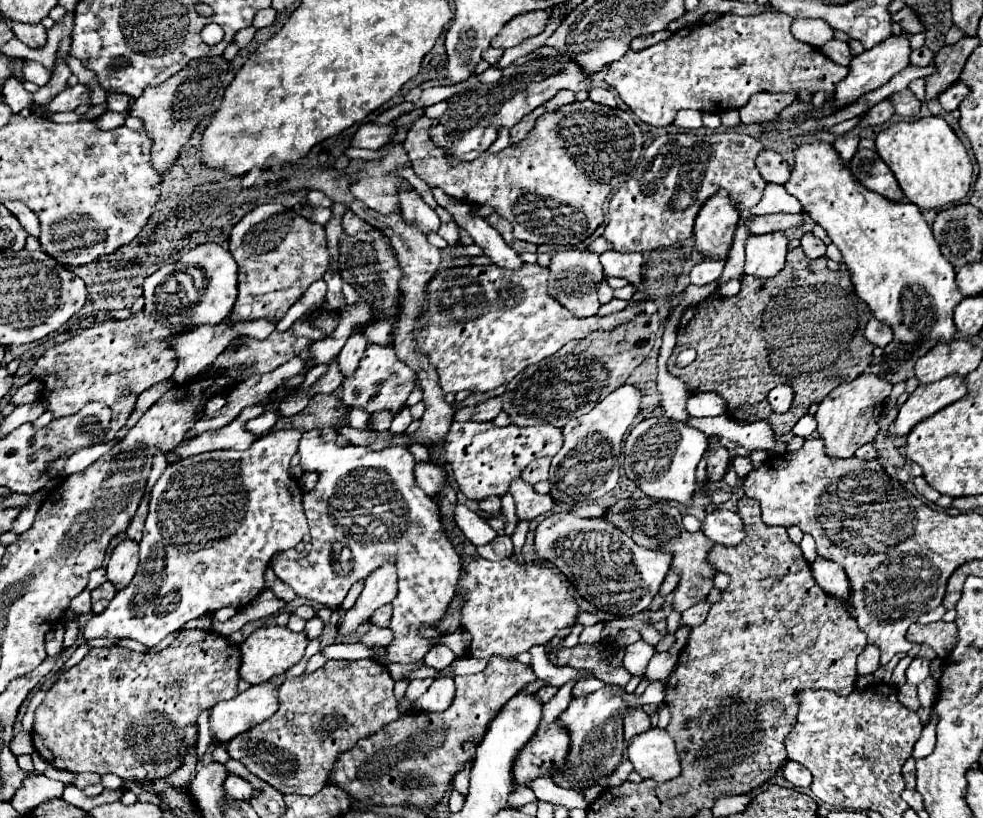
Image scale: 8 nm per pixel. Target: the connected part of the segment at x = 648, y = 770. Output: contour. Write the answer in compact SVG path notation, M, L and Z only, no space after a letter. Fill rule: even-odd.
M649 729L629 741L627 757L643 779L671 781L681 773L679 753L665 729Z

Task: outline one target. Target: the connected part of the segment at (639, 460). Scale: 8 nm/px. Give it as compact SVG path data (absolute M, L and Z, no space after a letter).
M647 417L627 437L625 443L625 475L639 485L639 489L653 501L675 501L685 507L693 505L697 491L695 469L709 447L709 439L699 429L669 417Z

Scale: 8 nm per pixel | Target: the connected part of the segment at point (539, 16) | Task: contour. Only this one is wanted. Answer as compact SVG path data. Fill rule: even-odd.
M535 11L535 13L523 13L515 19L511 19L495 39L491 39L491 47L509 49L519 45L521 41L539 35L549 21L549 11Z

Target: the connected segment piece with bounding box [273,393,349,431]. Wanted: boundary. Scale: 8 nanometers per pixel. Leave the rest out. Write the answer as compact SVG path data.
M331 393L331 395L317 395L317 397L311 399L307 409L303 409L295 417L283 417L273 429L295 427L295 429L301 429L301 431L309 431L309 429L335 427L339 423L339 417L347 419L349 407L345 409L343 415L339 415L341 409L345 409L345 405L343 405L343 401L339 401L339 395L335 395L335 393Z

